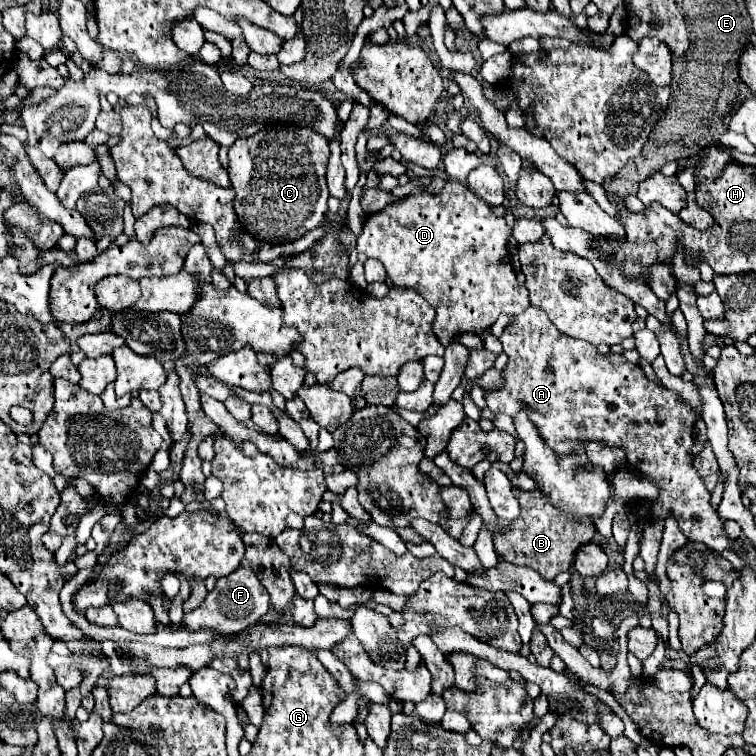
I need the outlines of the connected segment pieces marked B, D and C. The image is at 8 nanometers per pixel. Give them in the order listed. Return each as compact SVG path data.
M516 491L522 513L516 521L512 521L506 529L496 531L494 537L494 549L496 555L504 561L510 561L514 565L526 565L544 575L544 579L554 579L558 573L568 571L570 561L576 553L576 549L596 535L594 523L572 523L568 515L562 511L556 511L548 499L544 499L544 491Z
M446 181L446 185L442 187L440 193L430 193L428 189L414 189L408 197L402 197L396 203L386 205L382 211L368 215L366 221L364 221L364 229L362 229L360 237L358 237L356 251L382 261L382 265L386 267L386 273L388 273L388 277L390 277L390 281L392 281L394 287L412 289L418 295L422 295L424 301L428 301L428 305L436 311L434 333L436 333L436 337L440 339L442 345L448 345L448 341L452 341L452 337L456 333L470 331L470 333L476 333L476 335L484 335L490 329L490 325L498 319L498 315L502 315L502 313L506 313L506 315L520 315L520 311L524 311L530 305L530 301L528 301L528 289L518 283L516 271L514 271L514 267L510 263L510 251L508 251L508 237L510 235L512 235L512 229L506 225L506 221L502 217L496 217L492 213L490 205L486 205L482 199L478 199L464 183L460 183L460 181Z
M270 123L268 127L264 127L262 131L258 131L256 135L252 137L242 137L242 139L236 139L236 143L230 147L228 151L228 173L230 173L230 183L232 183L232 189L236 191L236 197L234 197L234 211L236 211L236 217L240 223L246 223L246 231L248 235L252 235L254 239L262 241L262 243L290 243L290 241L296 241L300 239L302 235L306 235L310 229L316 229L320 227L324 221L326 221L326 215L328 215L328 189L326 189L326 183L324 183L324 171L328 167L328 139L314 133L312 129L302 129L302 127L294 127L290 123Z

